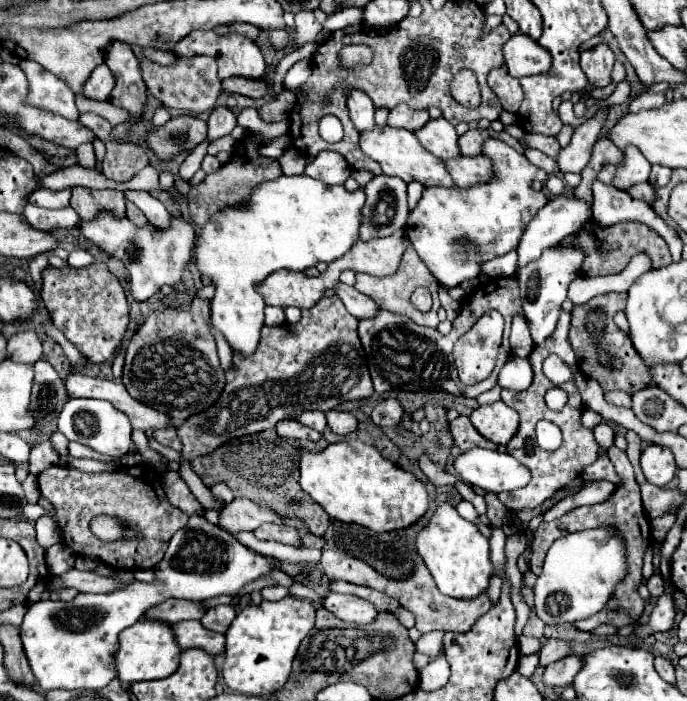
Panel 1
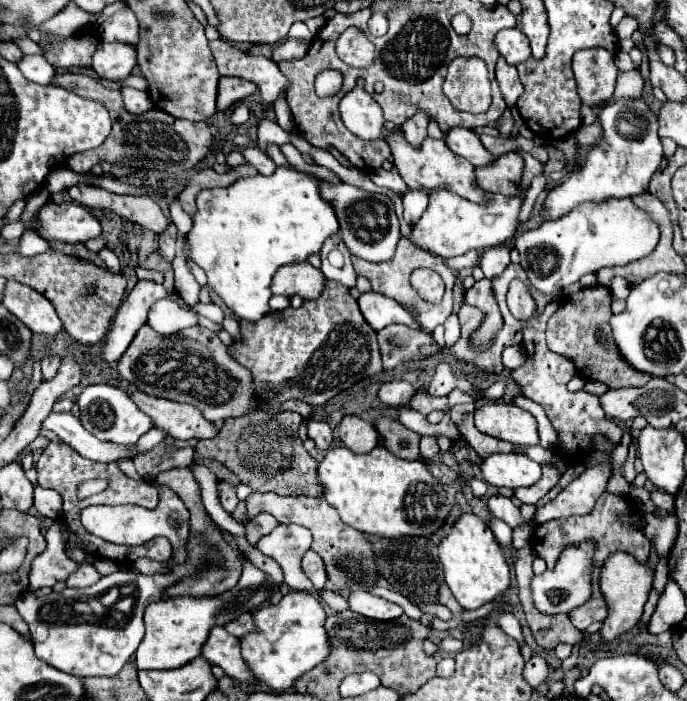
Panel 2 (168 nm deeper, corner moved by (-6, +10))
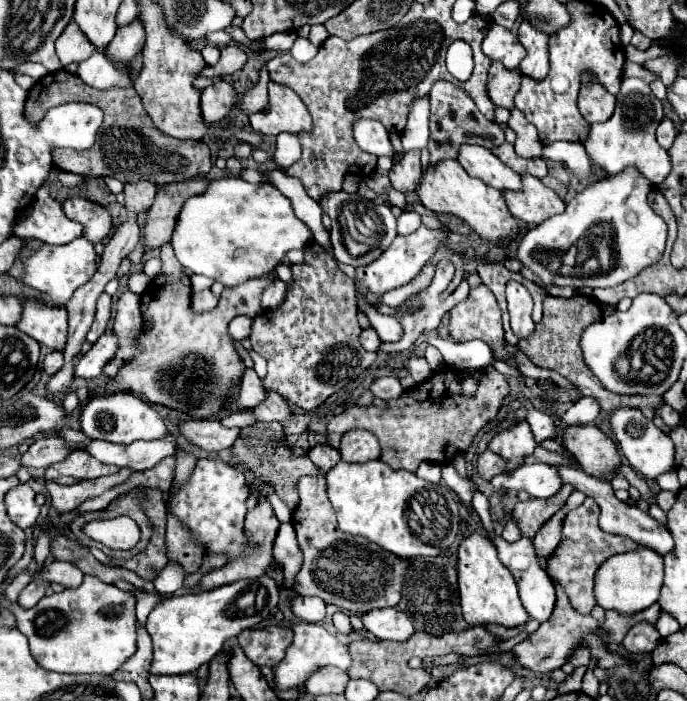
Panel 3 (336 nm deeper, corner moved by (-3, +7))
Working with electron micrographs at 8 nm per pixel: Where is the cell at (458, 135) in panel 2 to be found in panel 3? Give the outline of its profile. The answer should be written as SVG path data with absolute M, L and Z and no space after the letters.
M463 146L459 164L475 178L497 190L521 190L521 176L507 168L497 156L479 146Z

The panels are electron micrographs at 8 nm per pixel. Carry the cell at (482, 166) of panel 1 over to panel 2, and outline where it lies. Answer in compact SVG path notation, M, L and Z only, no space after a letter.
M504 153L496 157L490 165L476 167L476 183L482 191L492 191L492 193L502 193L510 195L514 193L514 181L518 181L520 171L522 171L522 157L516 153Z

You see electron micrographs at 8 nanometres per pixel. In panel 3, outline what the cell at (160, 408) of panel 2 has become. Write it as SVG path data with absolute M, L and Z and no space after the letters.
M187 420L181 424L183 436L207 452L229 450L239 438L239 428L225 428L219 420Z

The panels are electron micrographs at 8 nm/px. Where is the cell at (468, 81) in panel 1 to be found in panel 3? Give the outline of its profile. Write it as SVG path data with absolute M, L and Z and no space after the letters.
M439 80L431 88L431 138L429 138L429 154L431 166L437 166L443 160L457 160L461 144L479 144L487 150L505 142L505 134L501 126L493 120L487 120L477 108L475 102L459 90L453 82Z

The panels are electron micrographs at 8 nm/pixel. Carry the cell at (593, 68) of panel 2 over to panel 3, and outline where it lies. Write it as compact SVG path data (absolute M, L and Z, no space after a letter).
M583 76L583 88L579 92L579 110L583 118L591 124L595 122L607 122L615 110L615 96L607 94L607 90L591 76Z

